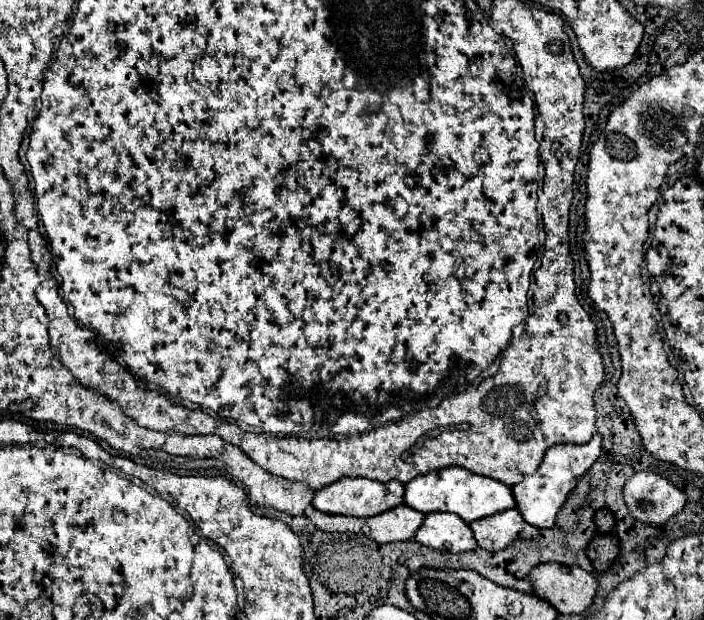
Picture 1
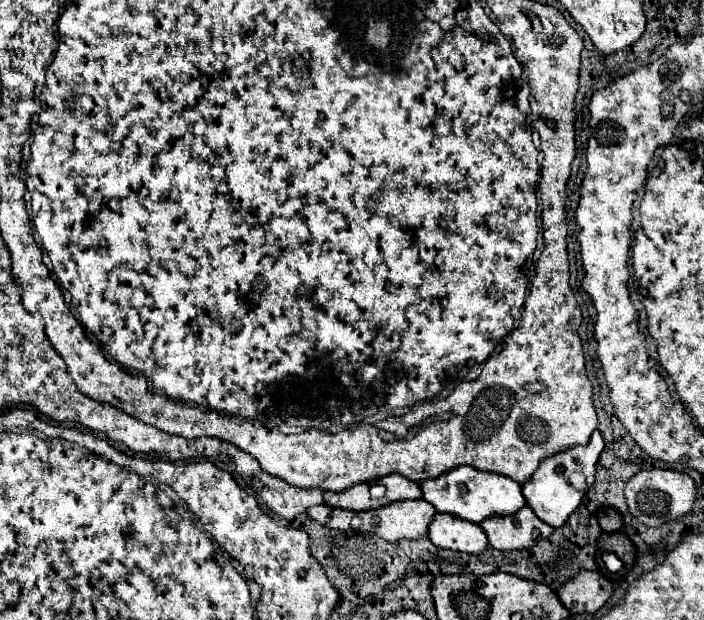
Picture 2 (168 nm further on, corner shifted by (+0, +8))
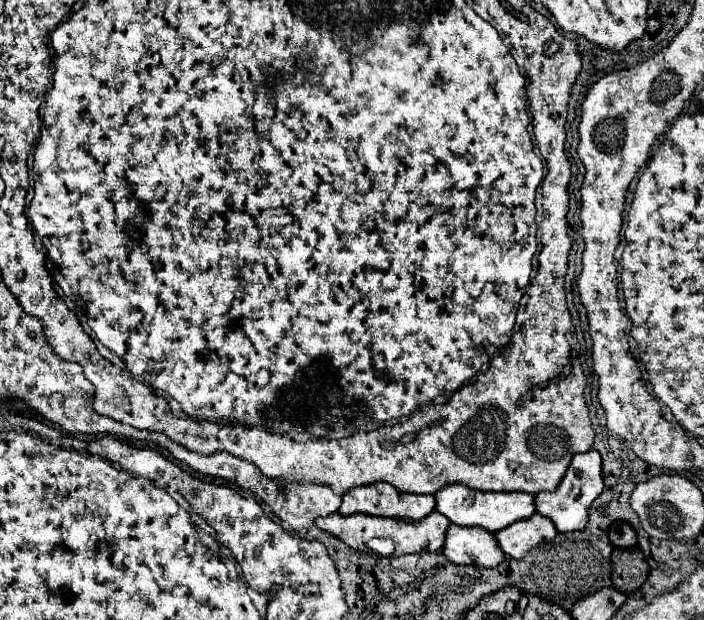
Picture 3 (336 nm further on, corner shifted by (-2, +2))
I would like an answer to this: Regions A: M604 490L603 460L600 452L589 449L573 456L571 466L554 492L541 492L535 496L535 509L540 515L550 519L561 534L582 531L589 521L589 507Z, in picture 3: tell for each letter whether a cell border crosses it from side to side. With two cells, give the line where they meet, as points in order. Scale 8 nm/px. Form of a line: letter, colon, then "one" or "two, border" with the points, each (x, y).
A: one

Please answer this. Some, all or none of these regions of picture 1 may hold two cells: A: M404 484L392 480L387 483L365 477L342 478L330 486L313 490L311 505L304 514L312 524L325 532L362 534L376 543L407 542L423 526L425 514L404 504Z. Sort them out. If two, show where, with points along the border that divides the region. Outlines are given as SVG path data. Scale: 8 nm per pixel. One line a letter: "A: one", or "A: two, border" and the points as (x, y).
A: two, border (403, 503), (401, 502), (372, 516), (324, 513), (311, 504)

